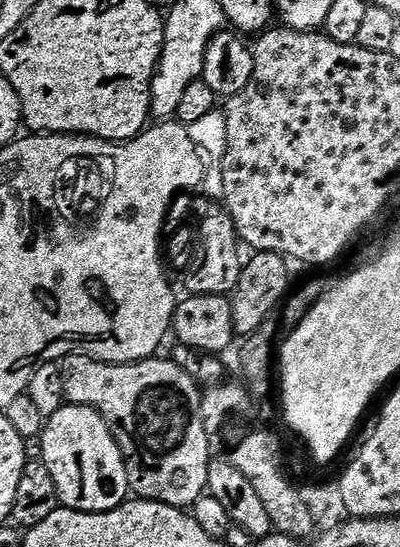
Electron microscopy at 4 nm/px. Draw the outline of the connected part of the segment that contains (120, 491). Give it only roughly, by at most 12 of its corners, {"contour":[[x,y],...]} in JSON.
{"contour":[[89,405],[45,420],[40,459],[58,502],[127,502],[119,436]]}

